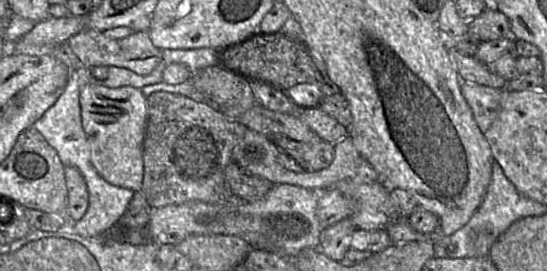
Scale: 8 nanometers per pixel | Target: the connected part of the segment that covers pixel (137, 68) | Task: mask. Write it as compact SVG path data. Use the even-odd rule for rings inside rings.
M85 28L66 42L85 67L103 65L129 69L139 75L148 75L161 61L161 51L156 48L147 31L136 31L121 39L107 38L102 32Z

